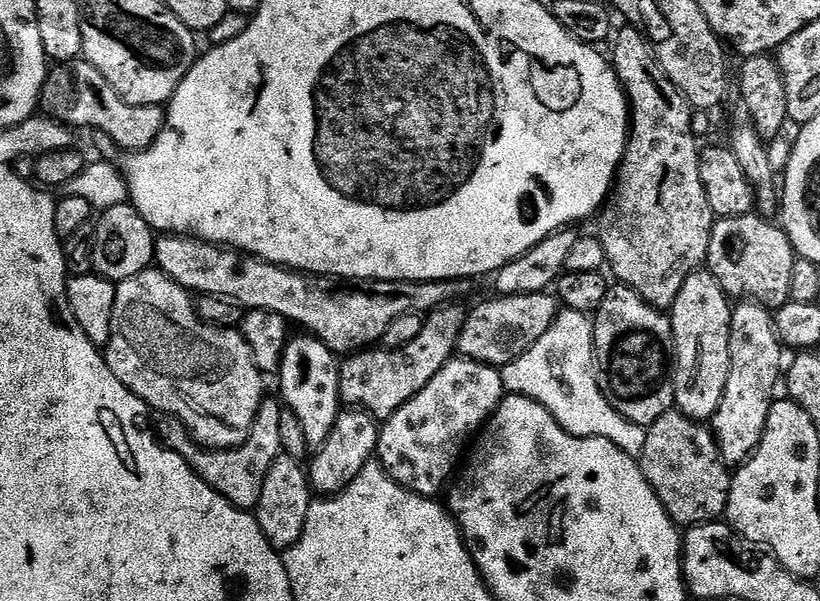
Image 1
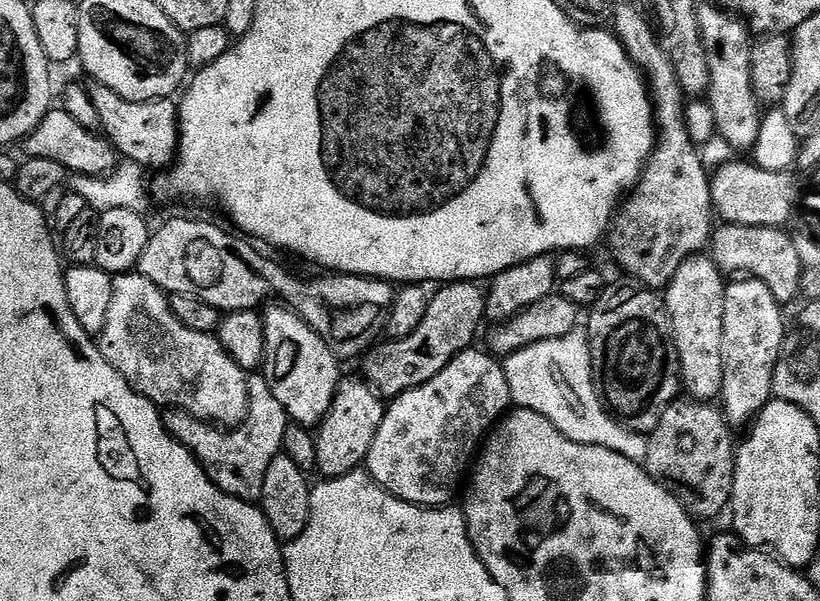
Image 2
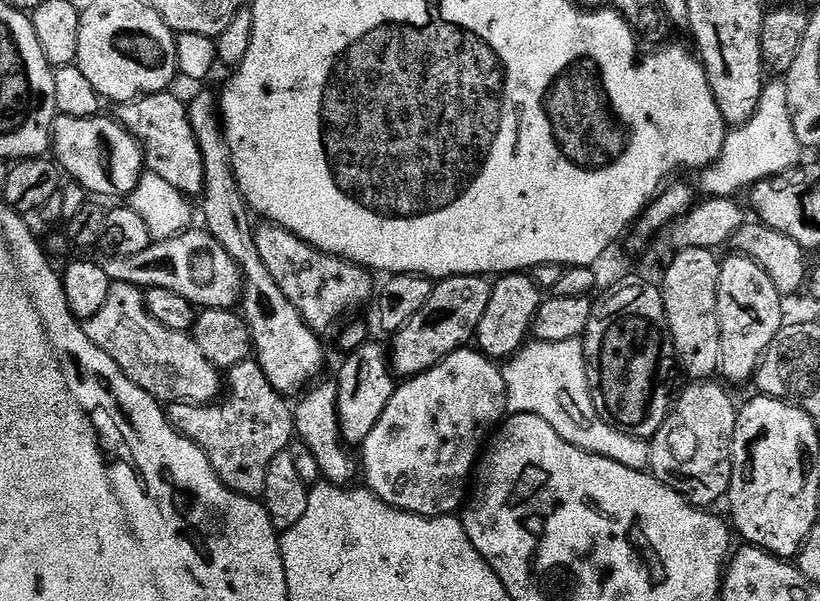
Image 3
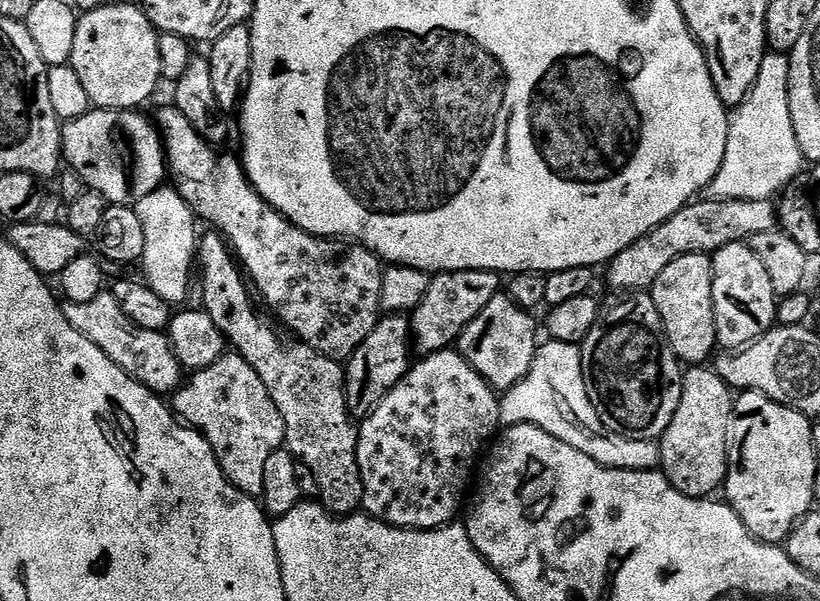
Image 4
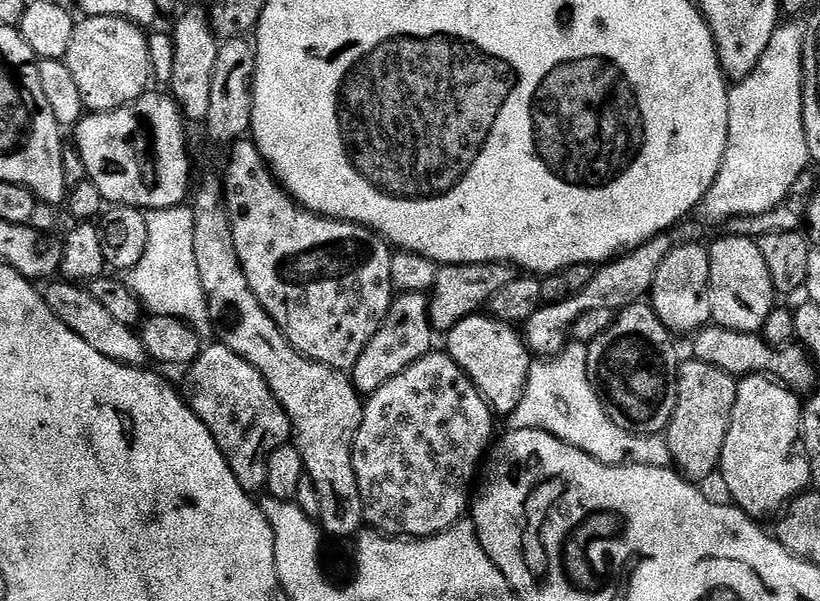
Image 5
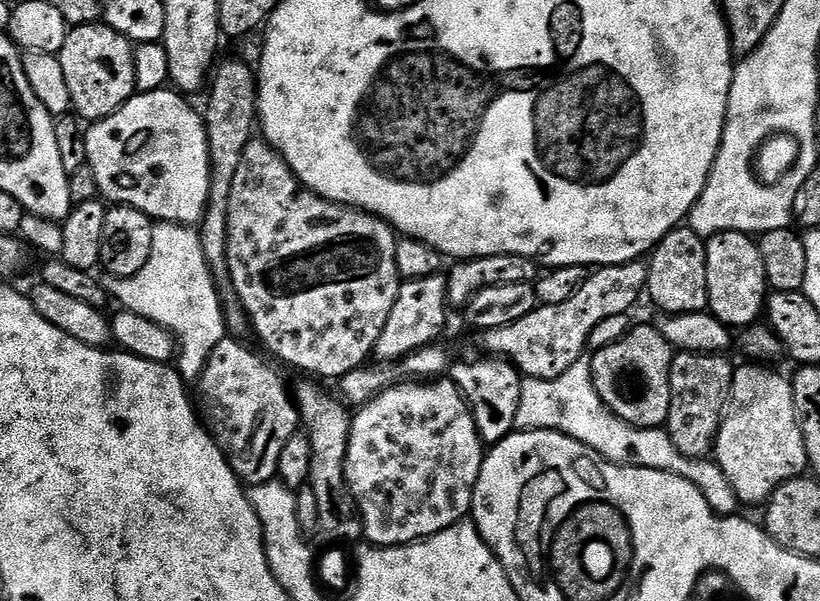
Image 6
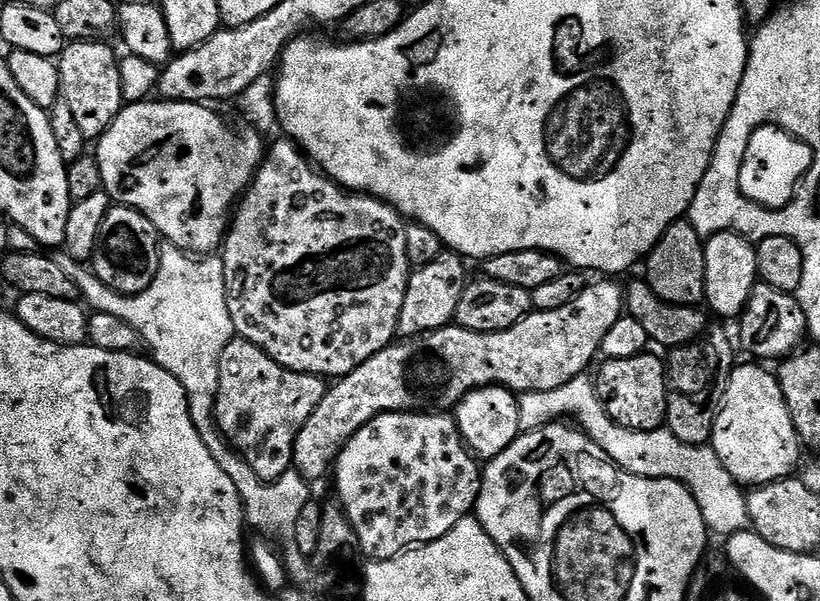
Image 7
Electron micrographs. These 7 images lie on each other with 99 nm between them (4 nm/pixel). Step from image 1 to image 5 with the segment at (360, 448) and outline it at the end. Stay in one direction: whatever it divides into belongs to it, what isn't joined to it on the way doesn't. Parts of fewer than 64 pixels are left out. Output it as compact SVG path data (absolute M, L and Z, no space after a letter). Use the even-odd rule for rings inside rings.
M401 292L393 299L378 334L374 334L370 342L366 342L362 358L358 358L358 362L350 370L352 384L361 397L367 398L382 390L382 386L386 386L390 378L398 378L398 374L433 351L434 329L428 301L429 297L422 292Z

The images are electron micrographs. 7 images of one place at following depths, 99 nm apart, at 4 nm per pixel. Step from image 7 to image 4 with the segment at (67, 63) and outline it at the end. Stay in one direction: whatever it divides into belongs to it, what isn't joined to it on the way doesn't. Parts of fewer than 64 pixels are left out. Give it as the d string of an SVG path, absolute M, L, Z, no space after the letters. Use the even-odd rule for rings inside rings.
M110 2L101 8L85 11L77 19L74 34L74 54L70 65L77 72L80 82L86 89L91 103L96 108L113 110L136 110L156 92L156 87L162 84L162 54L159 53L161 33L150 22L144 9L132 4L116 4Z

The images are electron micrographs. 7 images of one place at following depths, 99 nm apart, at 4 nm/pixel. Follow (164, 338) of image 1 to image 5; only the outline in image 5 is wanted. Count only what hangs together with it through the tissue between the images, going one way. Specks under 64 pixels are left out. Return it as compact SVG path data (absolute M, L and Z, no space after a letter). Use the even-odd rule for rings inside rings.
M52 282L47 285L47 287L49 286L48 292L46 288L43 298L50 306L50 310L54 310L54 314L62 322L66 322L66 326L70 326L70 330L74 330L74 334L78 334L78 338L82 338L82 342L90 342L90 346L94 346L94 350L98 350L98 354L106 354L106 358L119 364L140 366L145 363L144 344L133 329L122 326L122 322L117 322L87 290L82 290L79 283L56 283Z

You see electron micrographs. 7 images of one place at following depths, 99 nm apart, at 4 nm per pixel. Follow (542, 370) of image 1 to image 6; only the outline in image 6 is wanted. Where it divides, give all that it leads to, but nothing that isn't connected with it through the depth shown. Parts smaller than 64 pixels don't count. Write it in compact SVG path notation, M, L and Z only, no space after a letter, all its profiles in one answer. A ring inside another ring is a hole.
M587 355L578 358L566 374L562 374L553 380L533 380L531 378L524 380L522 394L518 402L518 414L516 415L516 428L520 430L535 430L545 428L551 432L561 432L594 450L599 456L609 460L611 464L620 464L624 468L649 468L650 470L662 470L675 476L681 476L689 480L699 492L702 498L708 500L708 505L715 510L718 516L730 516L737 511L738 501L726 474L722 474L720 465L711 459L691 460L686 458L674 446L674 442L669 438L667 431L663 427L659 428L635 428L633 424L626 423L622 418L618 418L602 402L598 390L592 381L592 362Z

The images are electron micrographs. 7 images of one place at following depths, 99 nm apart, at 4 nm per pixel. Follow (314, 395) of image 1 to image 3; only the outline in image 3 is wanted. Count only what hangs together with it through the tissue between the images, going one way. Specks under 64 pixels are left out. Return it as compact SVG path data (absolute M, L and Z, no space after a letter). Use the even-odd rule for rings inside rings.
M214 91L200 92L193 100L187 101L190 126L194 130L194 138L198 138L198 150L202 150L204 166L204 220L206 231L220 243L236 260L240 273L244 275L244 291L242 293L242 315L252 332L254 356L261 370L266 374L270 386L276 392L300 394L305 391L321 375L324 368L324 348L320 345L321 337L298 314L298 310L286 294L278 287L278 282L266 270L266 262L262 262L262 254L258 254L256 228L253 213L236 181L232 169L232 155L224 137L224 126L218 115L218 96Z

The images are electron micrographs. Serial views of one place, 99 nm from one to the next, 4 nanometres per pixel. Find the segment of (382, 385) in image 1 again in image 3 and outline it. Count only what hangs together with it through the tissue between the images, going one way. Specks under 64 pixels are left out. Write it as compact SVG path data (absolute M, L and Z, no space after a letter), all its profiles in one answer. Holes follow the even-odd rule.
M446 276L433 287L430 302L391 337L390 368L397 377L422 374L459 348L473 343L478 322L482 322L482 314L490 306L492 284L486 281L484 276Z

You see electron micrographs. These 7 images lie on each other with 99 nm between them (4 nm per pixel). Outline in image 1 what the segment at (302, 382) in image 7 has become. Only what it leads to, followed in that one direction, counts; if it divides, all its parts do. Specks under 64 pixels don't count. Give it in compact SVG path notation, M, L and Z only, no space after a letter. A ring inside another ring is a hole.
M265 398L260 403L260 412L256 416L250 434L236 448L205 448L203 444L192 439L188 427L174 414L156 412L154 416L154 431L157 440L168 448L178 458L182 458L218 494L222 494L235 508L245 510L255 509L258 498L262 498L262 486L266 482L266 474L273 462L281 456L280 420L282 419L282 404L279 399Z

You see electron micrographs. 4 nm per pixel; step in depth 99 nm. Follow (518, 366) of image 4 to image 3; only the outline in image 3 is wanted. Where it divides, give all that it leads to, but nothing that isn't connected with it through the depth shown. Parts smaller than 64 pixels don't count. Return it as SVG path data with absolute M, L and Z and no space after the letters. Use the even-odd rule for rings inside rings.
M510 272L499 277L492 284L490 306L478 322L474 344L489 360L507 361L524 347L536 323L536 311L542 303L542 290L531 275L524 272Z

